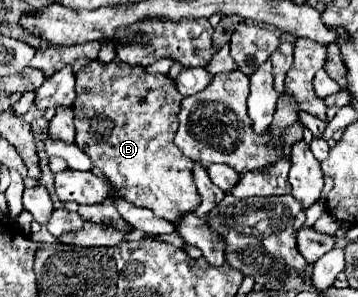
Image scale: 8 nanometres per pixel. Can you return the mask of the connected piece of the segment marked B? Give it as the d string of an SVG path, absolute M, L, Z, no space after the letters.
M91 61L77 73L77 99L73 103L77 127L75 143L79 149L89 155L93 165L103 171L129 203L151 209L157 217L167 219L173 225L177 225L185 213L193 213L199 207L199 193L193 183L193 161L183 157L173 143L181 99L175 81L167 75L145 75L143 67L131 67L117 61L111 61L109 65Z

